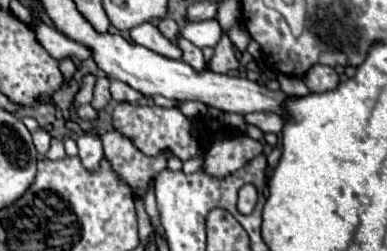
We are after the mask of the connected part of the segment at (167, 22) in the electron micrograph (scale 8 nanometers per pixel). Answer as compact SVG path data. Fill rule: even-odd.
M163 18L157 28L159 28L159 30L163 32L163 36L169 38L169 40L175 40L175 38L179 36L179 24L177 24L175 20L171 20L171 18Z

